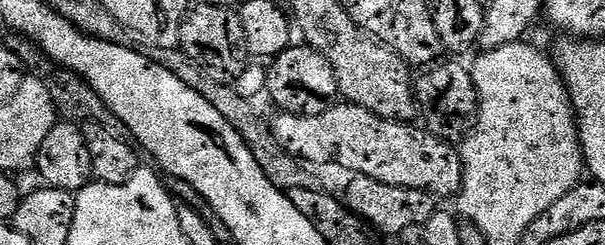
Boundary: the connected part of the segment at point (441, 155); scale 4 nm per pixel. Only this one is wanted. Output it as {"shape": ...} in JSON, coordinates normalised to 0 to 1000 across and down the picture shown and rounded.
{"shape":[[[555,420],[547,433],[544,453],[531,453],[531,469],[499,478],[498,469],[484,469],[483,461],[469,461],[466,453],[456,457],[453,469],[456,478],[450,486],[448,510],[445,494],[445,539],[448,555],[455,563],[456,584],[460,584],[468,612],[479,624],[483,641],[493,649],[496,661],[512,665],[516,678],[547,669],[562,673],[564,686],[575,690],[575,710],[592,714],[595,722],[615,722],[630,747],[643,747],[650,763],[694,771],[696,780],[714,792],[726,812],[731,812],[731,804],[750,808],[754,792],[757,792],[759,771],[765,759],[765,649],[760,612],[754,604],[747,580],[721,559],[717,543],[707,535],[704,522],[699,522],[701,531],[691,527],[691,506],[668,502],[663,494],[638,494],[635,478],[626,478],[620,461],[612,461],[603,437],[582,429],[579,420]]]}

